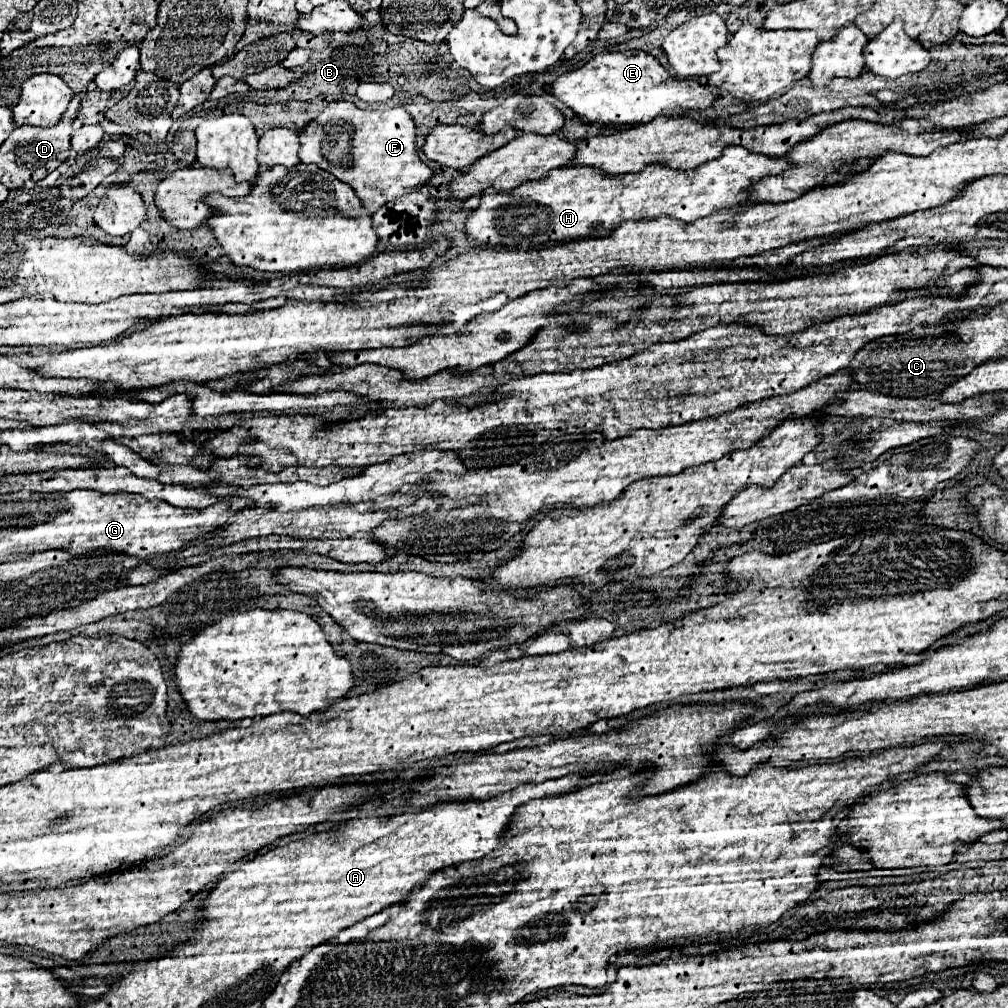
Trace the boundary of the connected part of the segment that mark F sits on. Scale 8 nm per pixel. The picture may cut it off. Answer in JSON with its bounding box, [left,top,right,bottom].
[299,101,433,213]

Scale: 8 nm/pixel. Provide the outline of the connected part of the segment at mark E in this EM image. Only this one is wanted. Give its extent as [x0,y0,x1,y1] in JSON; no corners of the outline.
[551,51,694,125]

